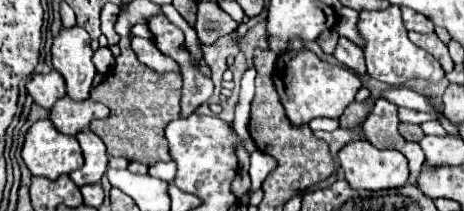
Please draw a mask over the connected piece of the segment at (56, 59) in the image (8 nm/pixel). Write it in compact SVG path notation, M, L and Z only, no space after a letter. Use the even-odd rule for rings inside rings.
M79 26L63 28L53 40L53 68L65 78L67 96L75 102L89 98L95 76L95 64L91 62L91 56L93 50L89 34Z

